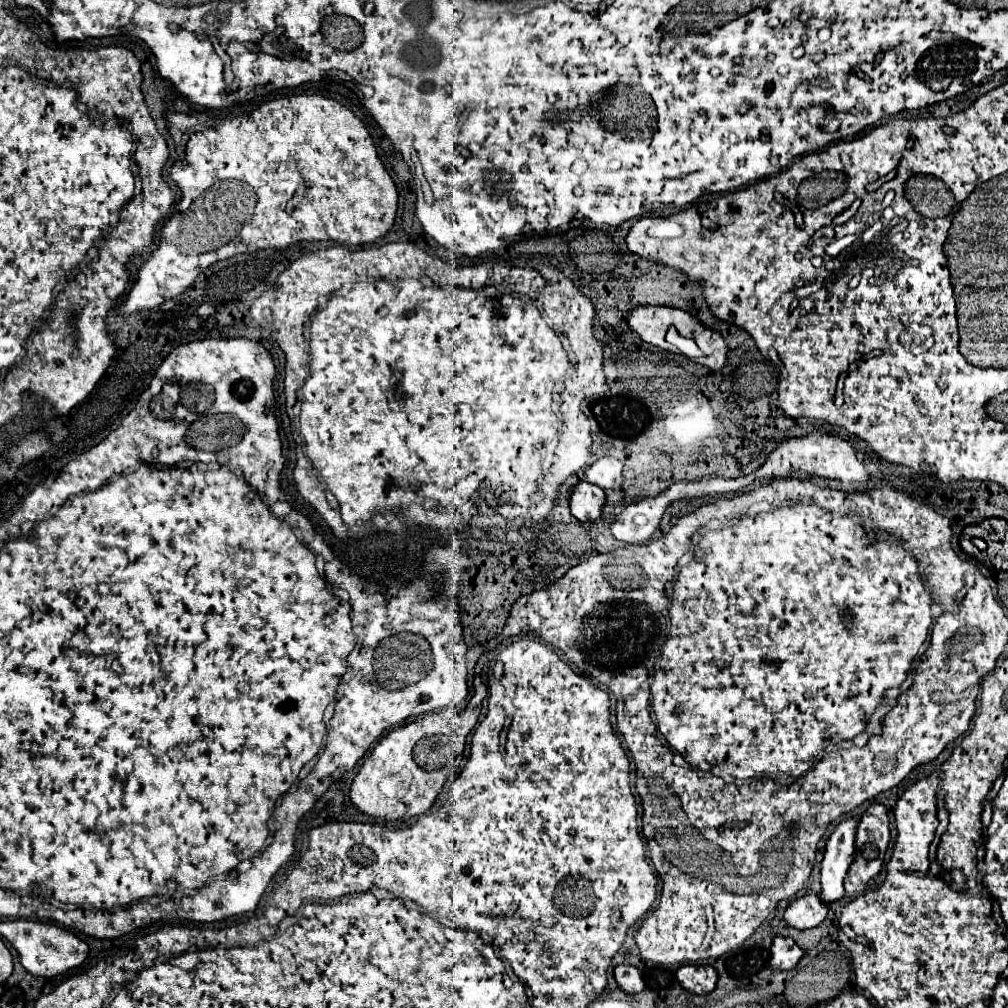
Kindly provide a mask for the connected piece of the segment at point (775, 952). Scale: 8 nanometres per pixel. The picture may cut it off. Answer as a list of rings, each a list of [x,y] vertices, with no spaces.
[[[774,937],[772,947],[770,947],[770,967],[788,971],[788,969],[796,967],[796,963],[800,961],[802,955],[804,955],[804,951],[794,943],[794,939]]]

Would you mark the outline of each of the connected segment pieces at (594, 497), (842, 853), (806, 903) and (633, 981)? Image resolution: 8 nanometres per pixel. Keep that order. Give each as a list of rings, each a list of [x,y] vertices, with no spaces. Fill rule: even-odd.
[[[580,481],[570,489],[570,513],[578,521],[594,521],[600,517],[602,507],[604,507],[604,491],[588,481]]]
[[[850,817],[842,821],[830,839],[826,841],[824,859],[820,863],[822,869],[822,893],[820,897],[826,903],[838,901],[846,895],[844,891],[844,877],[848,873],[850,863],[854,861],[854,839],[856,839],[858,819]]]
[[[804,895],[794,899],[784,911],[784,919],[794,929],[810,929],[826,919],[828,905],[818,895]]]
[[[616,965],[614,969],[614,977],[618,981],[618,985],[626,991],[626,993],[640,993],[646,989],[644,979],[642,979],[642,971],[634,965]]]

